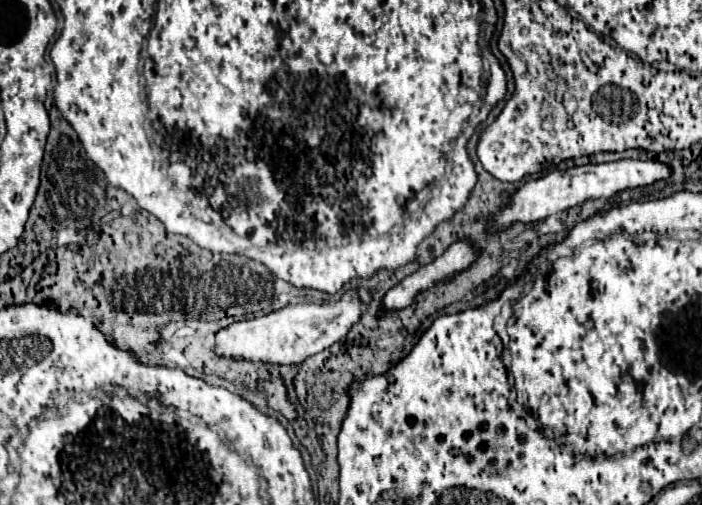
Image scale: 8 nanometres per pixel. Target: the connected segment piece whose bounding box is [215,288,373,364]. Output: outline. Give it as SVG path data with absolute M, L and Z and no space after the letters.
M349 288L337 302L331 304L295 304L261 318L235 322L215 336L215 348L221 356L231 358L261 360L271 364L297 364L339 342L367 312L371 298L371 290L359 292L359 288Z

